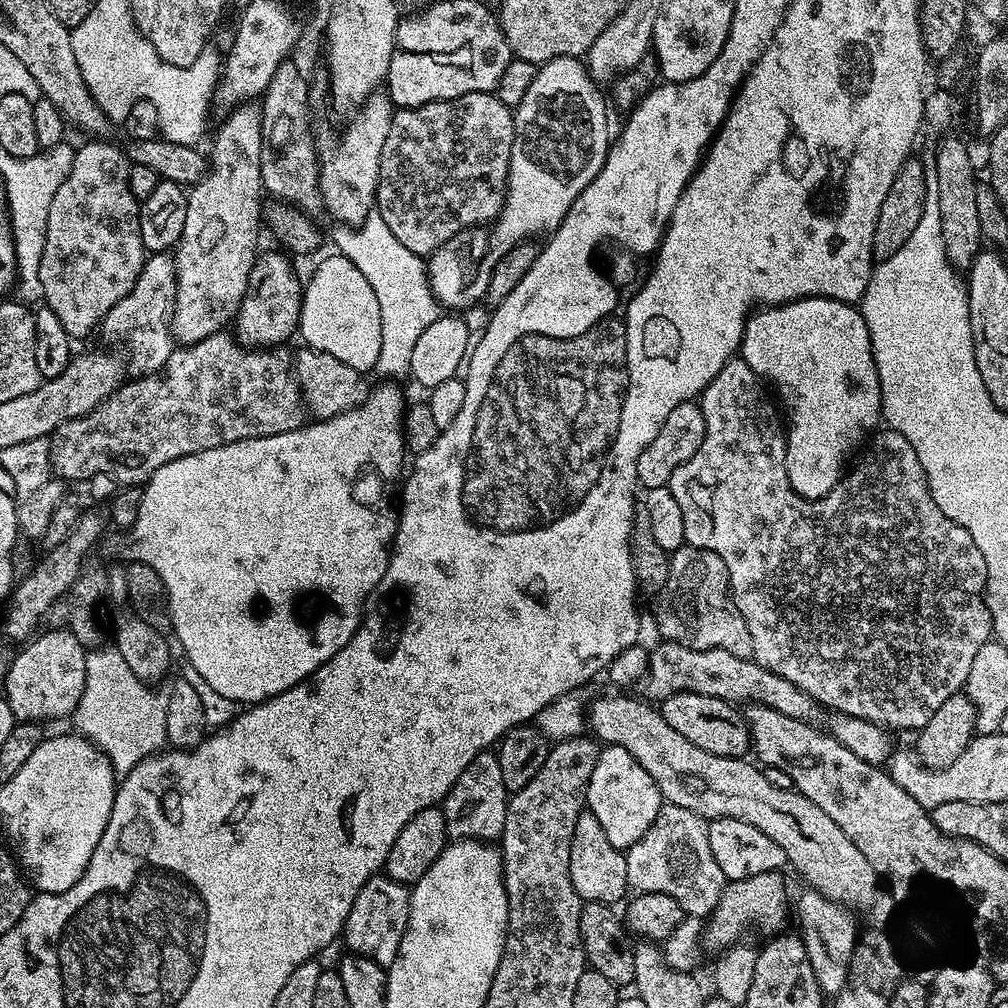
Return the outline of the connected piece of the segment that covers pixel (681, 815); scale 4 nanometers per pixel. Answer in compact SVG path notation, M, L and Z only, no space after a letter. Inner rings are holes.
M661 803L658 818L654 818L650 830L646 830L646 834L642 834L642 838L638 838L638 842L634 842L634 846L630 846L624 852L629 889L636 894L642 892L670 894L670 898L674 898L674 902L682 906L685 914L706 918L714 910L726 883L722 866L714 862L714 853L710 851L708 826L709 821L703 820L690 810L682 810L682 806Z

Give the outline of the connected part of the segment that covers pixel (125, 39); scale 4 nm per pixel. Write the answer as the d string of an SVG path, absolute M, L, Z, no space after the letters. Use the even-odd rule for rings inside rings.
M86 18L78 22L78 26L71 29L71 33L74 58L78 58L82 78L109 121L123 122L130 114L134 102L149 100L158 109L158 126L163 139L193 146L201 143L199 140L203 138L204 131L208 128L208 120L210 121L212 95L222 71L222 52L215 48L215 43L209 42L190 66L171 66L158 58L154 46L150 46L150 42L140 33L136 24L92 24L92 20Z

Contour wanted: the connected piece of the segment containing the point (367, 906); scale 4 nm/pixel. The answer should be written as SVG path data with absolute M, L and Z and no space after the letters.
M386 874L371 876L358 890L358 898L354 898L354 906L350 906L350 914L344 923L343 943L348 943L349 953L370 958L376 964L388 969L394 958L400 953L400 943L408 925L410 892L397 880L391 880Z

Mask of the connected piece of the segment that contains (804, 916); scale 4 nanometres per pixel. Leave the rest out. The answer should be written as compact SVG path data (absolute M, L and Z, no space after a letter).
M805 887L803 891L794 896L794 920L800 923L798 935L806 946L806 954L810 958L818 986L825 993L835 994L845 987L848 979L852 954L858 943L858 920L848 909L826 899L814 889Z

